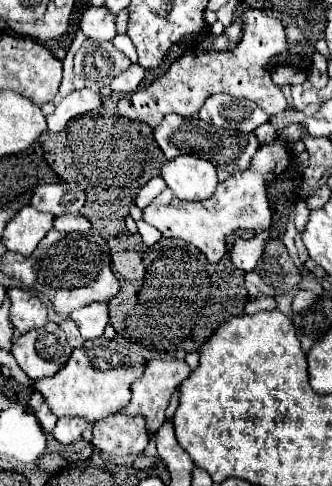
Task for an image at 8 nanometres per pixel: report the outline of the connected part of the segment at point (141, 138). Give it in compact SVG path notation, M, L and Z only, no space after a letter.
M112 93L108 97L102 97L102 105L82 117L72 119L60 133L52 133L46 131L42 135L42 149L46 155L48 165L56 171L56 175L68 183L78 183L84 191L86 191L86 205L82 207L82 215L88 217L92 221L92 227L98 231L106 231L106 233L122 233L126 231L124 227L124 219L128 217L130 207L134 205L134 197L138 193L138 189L142 185L146 185L152 177L160 175L160 167L168 161L164 157L164 153L160 151L160 147L154 141L152 135L152 127L146 123L138 123L138 121L130 121L122 115L118 115L118 93Z

